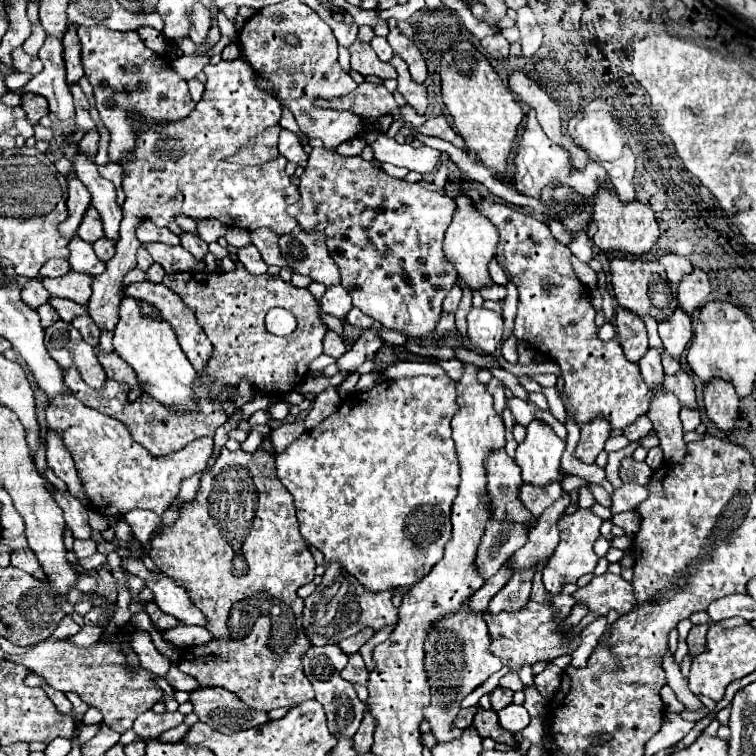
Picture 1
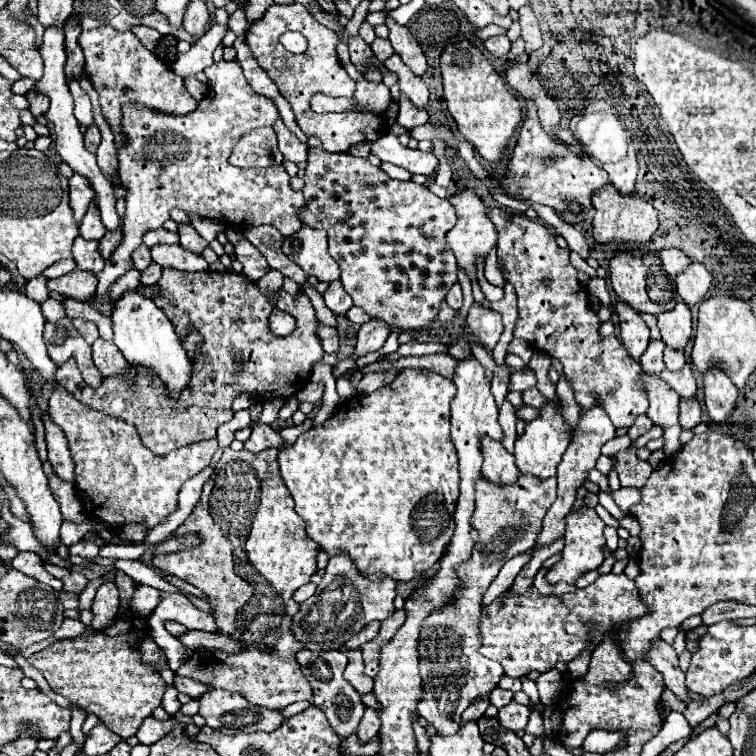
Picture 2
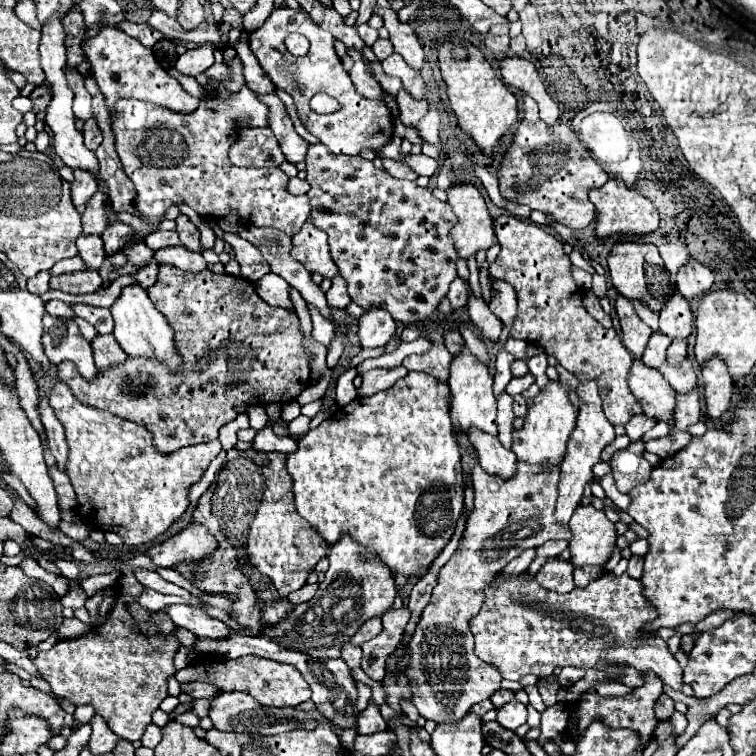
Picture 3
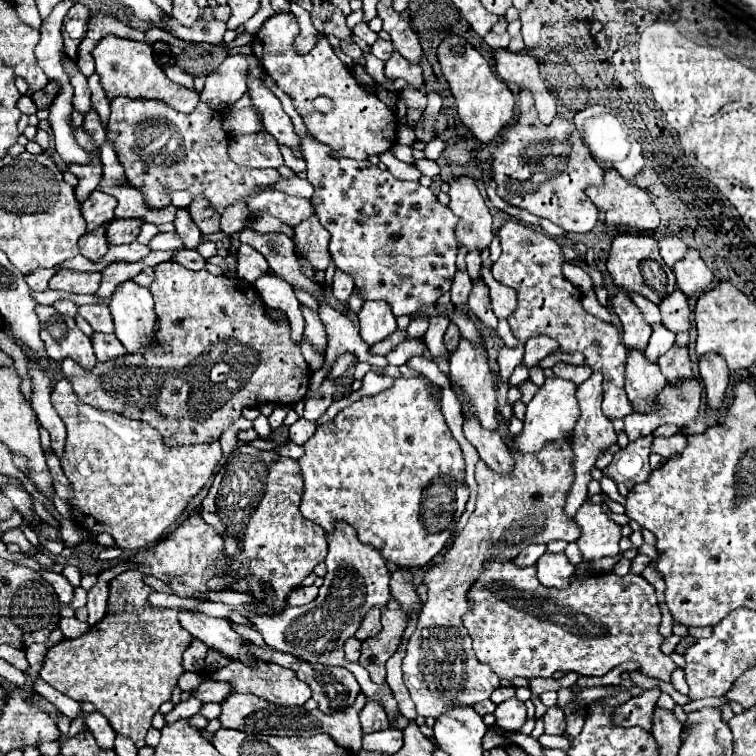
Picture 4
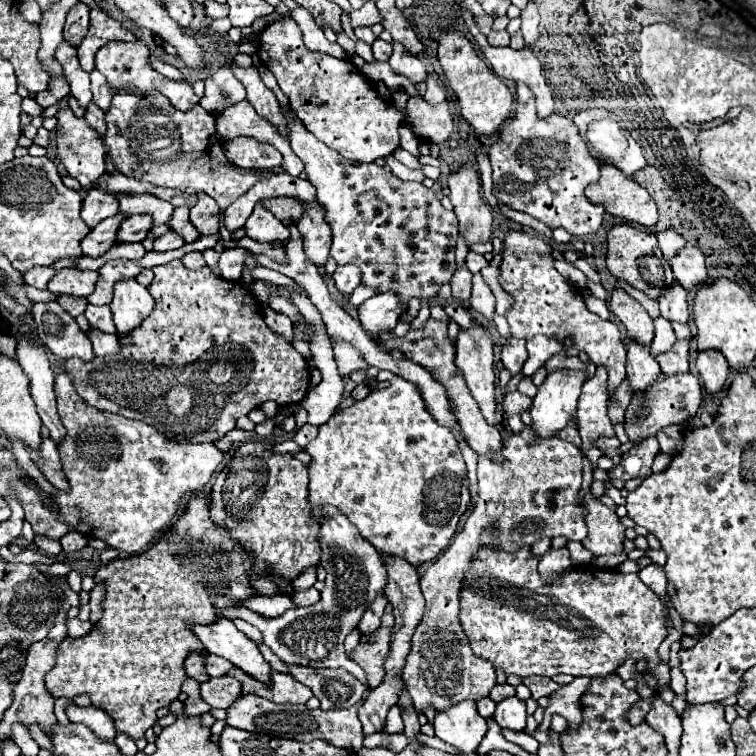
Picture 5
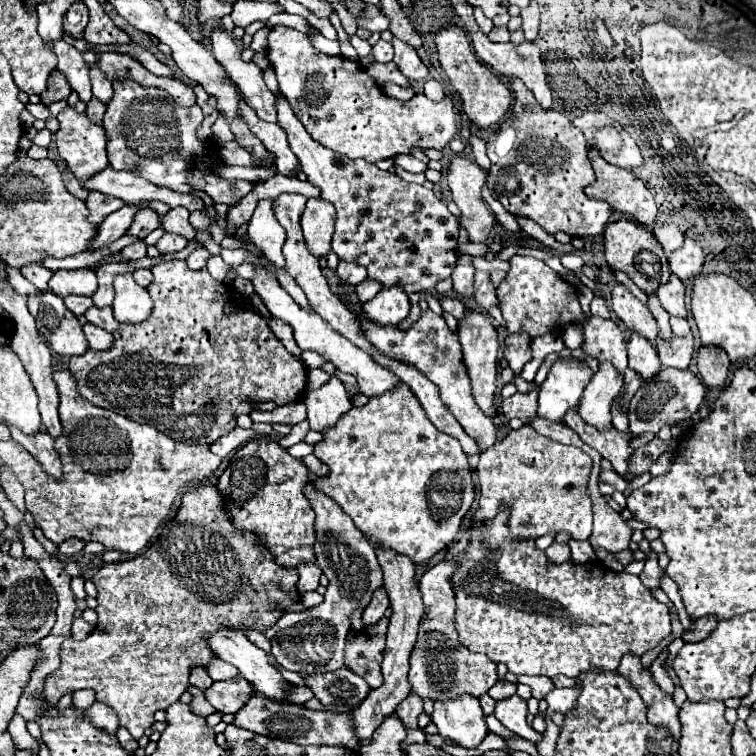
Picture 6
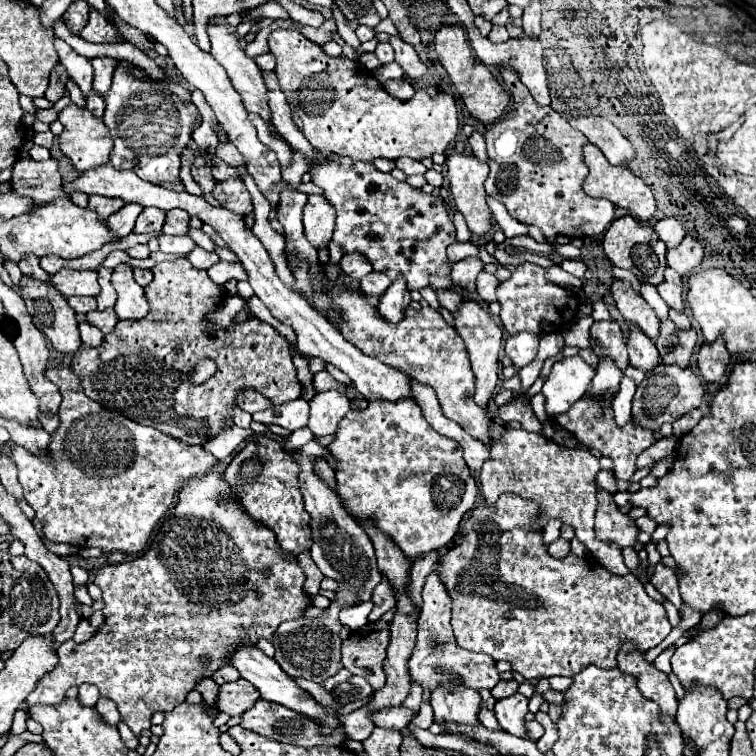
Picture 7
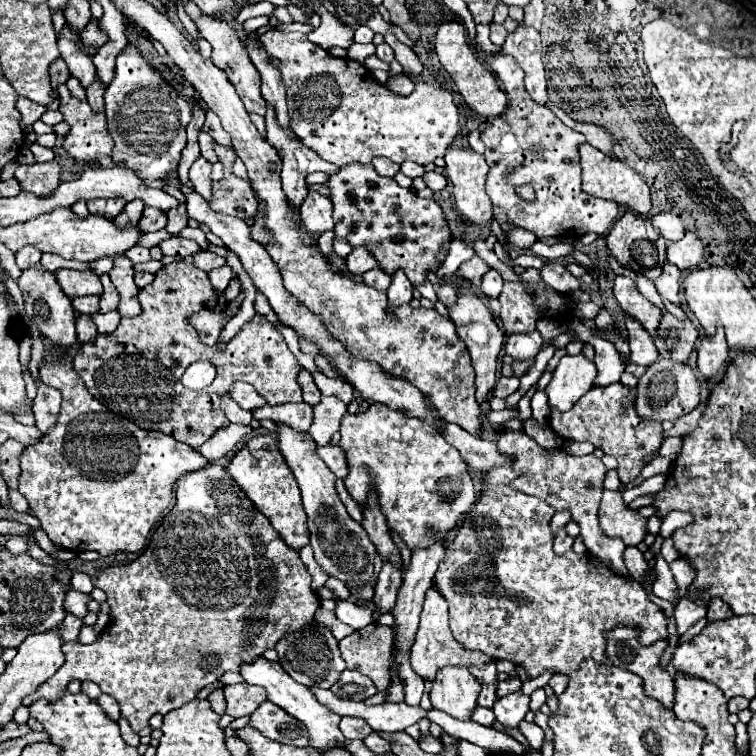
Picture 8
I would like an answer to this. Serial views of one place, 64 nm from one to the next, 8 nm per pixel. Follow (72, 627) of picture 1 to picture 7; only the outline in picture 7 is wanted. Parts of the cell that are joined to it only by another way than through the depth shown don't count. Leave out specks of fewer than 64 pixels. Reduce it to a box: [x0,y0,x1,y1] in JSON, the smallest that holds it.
[74,620,94,642]

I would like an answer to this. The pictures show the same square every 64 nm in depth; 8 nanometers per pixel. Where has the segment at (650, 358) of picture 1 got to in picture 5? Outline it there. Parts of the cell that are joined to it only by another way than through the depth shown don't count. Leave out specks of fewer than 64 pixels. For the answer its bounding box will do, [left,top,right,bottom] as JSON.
[650,316,676,356]

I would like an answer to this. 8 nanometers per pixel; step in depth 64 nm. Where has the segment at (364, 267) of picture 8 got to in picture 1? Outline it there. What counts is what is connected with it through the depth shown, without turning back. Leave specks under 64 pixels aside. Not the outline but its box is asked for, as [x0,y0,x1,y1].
[320,284,352,318]

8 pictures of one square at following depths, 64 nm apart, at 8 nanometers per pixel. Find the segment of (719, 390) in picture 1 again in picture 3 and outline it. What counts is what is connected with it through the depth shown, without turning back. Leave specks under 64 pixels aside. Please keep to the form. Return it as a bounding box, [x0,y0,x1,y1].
[702,356,734,418]

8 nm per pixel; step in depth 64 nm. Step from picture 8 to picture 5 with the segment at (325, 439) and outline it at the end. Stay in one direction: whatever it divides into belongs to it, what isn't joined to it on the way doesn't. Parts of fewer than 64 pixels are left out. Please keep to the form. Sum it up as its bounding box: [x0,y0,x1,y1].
[302,336,344,426]

